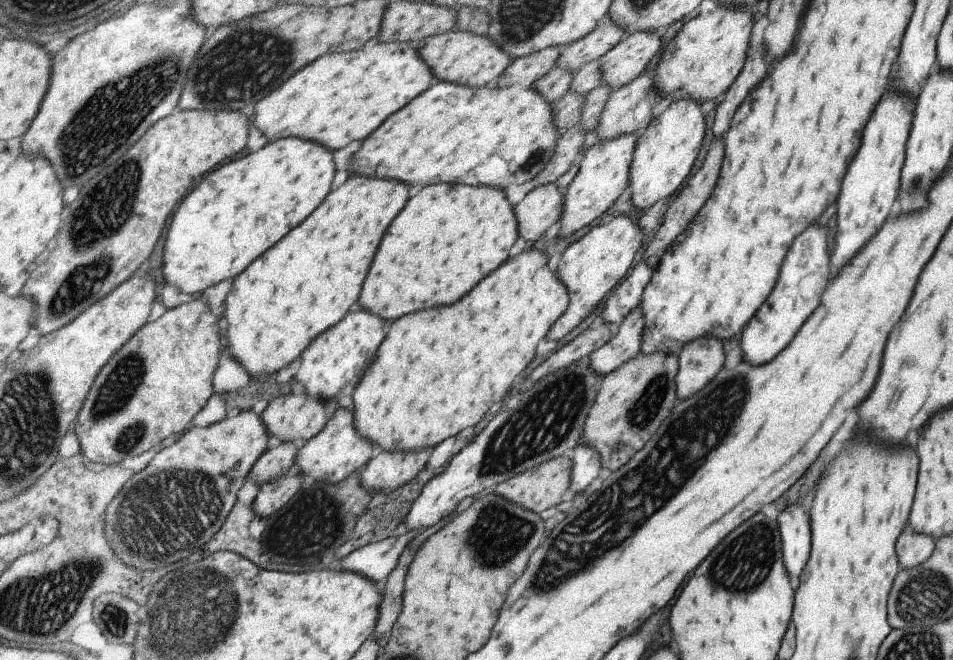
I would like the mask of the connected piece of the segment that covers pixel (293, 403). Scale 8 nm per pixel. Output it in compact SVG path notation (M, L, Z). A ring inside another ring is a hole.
M299 390L295 394L289 393L283 397L277 397L271 401L261 413L263 422L270 436L277 436L280 443L297 443L302 445L315 438L325 428L327 421L333 414L333 405L327 401L313 399L306 391Z

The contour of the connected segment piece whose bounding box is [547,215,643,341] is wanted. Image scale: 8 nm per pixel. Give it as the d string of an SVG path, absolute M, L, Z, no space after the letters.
M622 215L616 218L609 216L566 247L558 263L557 272L569 291L568 309L550 330L547 338L556 341L565 338L569 330L573 330L587 314L595 310L595 306L589 304L599 304L603 296L613 290L613 286L627 274L643 236L637 230L638 221L629 218L631 217Z

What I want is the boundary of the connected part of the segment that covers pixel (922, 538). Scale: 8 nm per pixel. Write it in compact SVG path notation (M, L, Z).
M903 530L895 542L895 552L897 552L897 560L899 564L911 568L924 561L933 550L933 540L931 536L925 534L917 534L911 530Z

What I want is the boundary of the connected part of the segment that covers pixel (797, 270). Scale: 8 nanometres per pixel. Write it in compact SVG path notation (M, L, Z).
M807 226L803 234L793 238L785 260L779 268L779 278L765 298L765 302L755 310L751 322L747 322L743 336L739 340L743 358L753 366L769 362L779 350L783 350L793 334L801 328L801 324L809 318L819 302L819 294L823 292L829 278L829 254L827 254L827 230L819 226Z

